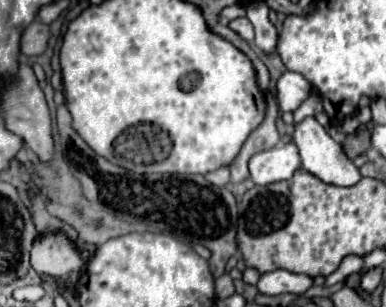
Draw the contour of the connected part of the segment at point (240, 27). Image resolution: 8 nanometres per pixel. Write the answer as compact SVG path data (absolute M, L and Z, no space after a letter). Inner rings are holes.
M240 17L240 19L234 19L230 21L230 29L234 29L240 37L244 37L248 43L254 41L254 27L252 23L246 19L246 17Z

